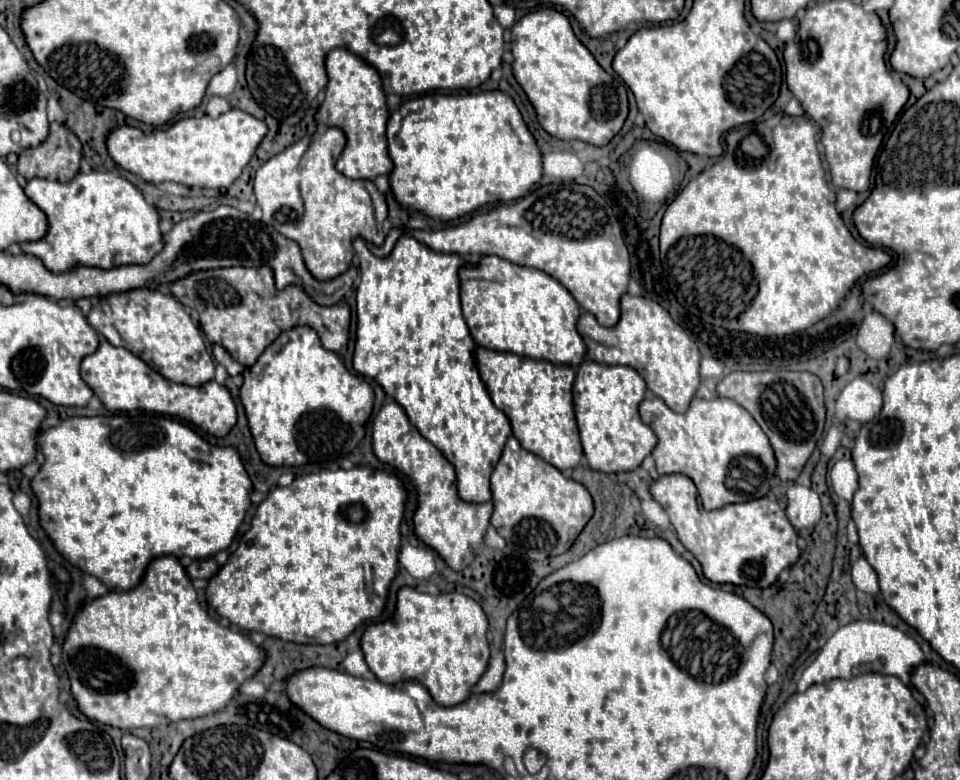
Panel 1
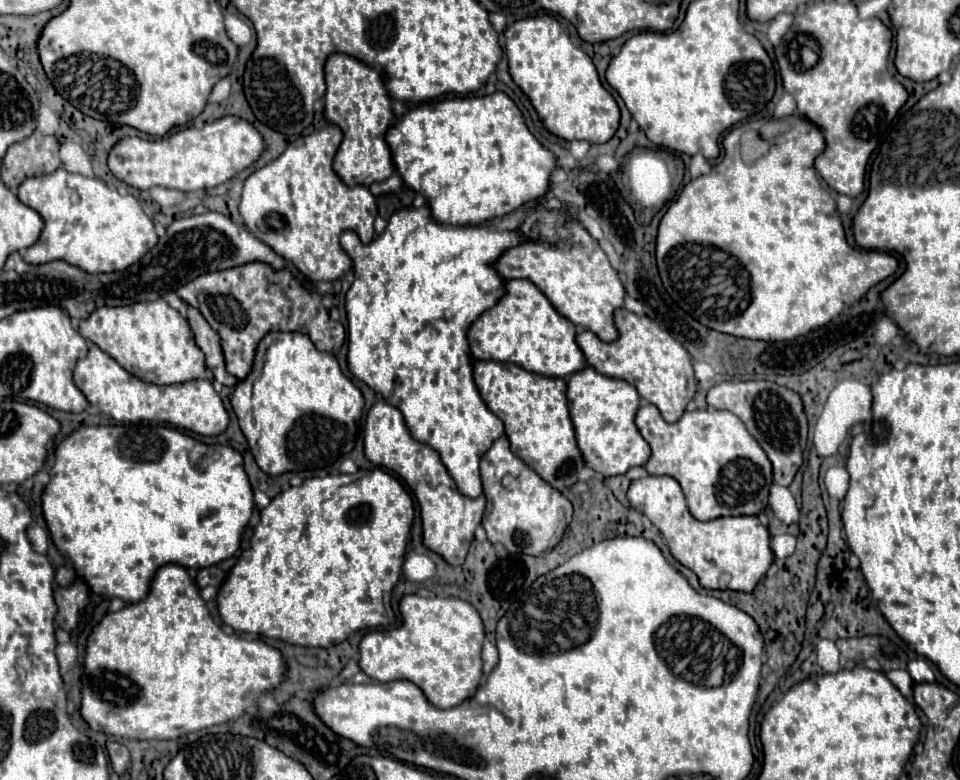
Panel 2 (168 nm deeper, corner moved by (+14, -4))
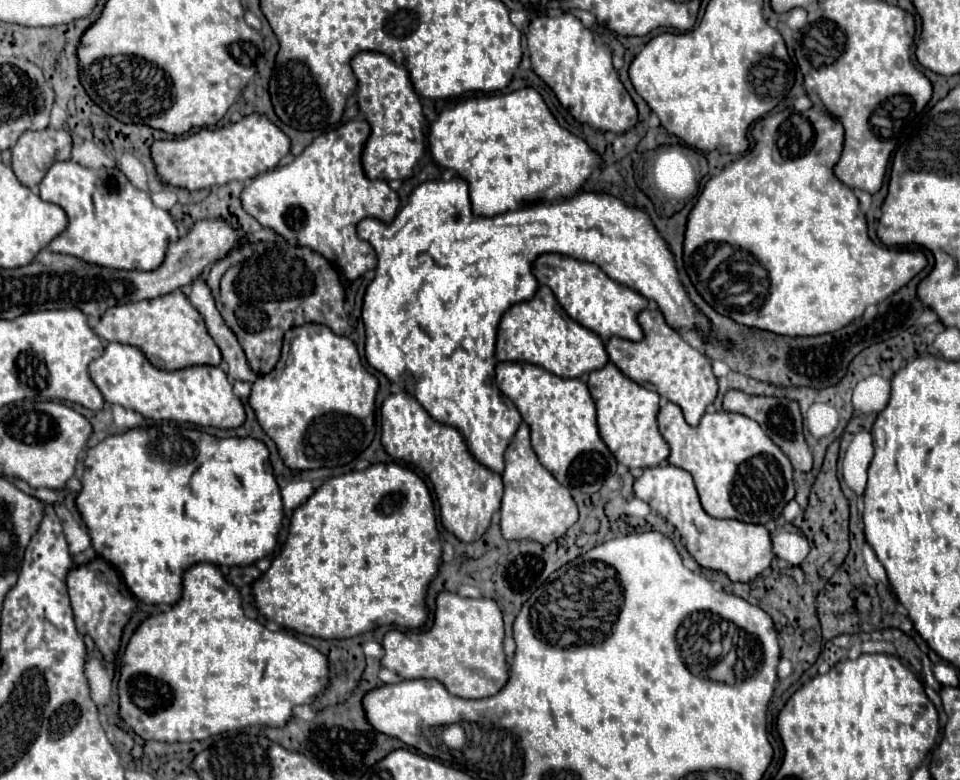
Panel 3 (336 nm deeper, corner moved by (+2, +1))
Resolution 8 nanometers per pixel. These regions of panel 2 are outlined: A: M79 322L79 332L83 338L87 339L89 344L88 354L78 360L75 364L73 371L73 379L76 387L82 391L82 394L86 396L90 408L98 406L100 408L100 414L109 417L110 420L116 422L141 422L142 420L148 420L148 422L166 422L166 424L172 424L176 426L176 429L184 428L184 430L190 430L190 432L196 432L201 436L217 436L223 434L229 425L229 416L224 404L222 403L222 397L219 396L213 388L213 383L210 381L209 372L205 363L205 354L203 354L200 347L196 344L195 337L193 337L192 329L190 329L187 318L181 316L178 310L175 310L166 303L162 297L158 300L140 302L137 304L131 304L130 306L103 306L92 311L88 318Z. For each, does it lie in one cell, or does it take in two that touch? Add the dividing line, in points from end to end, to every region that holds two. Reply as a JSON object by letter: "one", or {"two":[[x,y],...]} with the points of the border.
{"A":{"two":[[90,343],[93,342],[133,375],[144,381],[169,384],[208,377]]}}

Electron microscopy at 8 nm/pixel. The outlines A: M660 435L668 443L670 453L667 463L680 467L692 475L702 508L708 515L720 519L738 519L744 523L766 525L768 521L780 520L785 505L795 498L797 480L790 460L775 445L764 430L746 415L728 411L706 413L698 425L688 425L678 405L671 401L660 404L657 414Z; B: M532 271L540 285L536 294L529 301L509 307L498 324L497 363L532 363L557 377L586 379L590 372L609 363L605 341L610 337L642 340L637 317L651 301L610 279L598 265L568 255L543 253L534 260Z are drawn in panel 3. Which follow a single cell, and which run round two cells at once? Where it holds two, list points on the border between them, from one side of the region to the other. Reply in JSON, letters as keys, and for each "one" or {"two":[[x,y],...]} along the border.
{"A":"one","B":{"two":[[540,285],[546,285],[566,313],[593,330],[604,341]]}}

